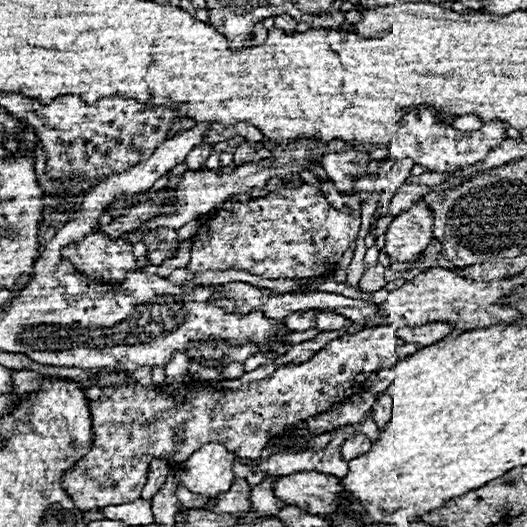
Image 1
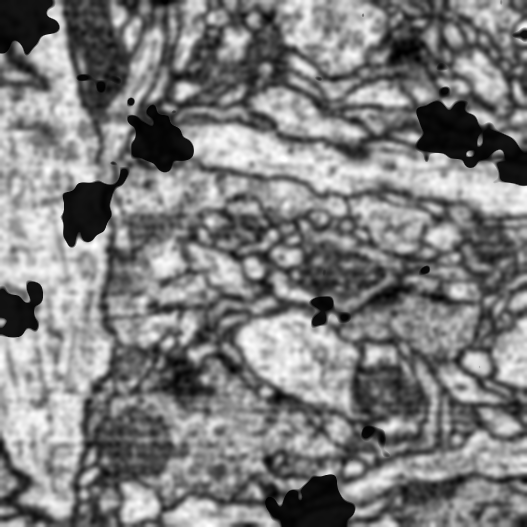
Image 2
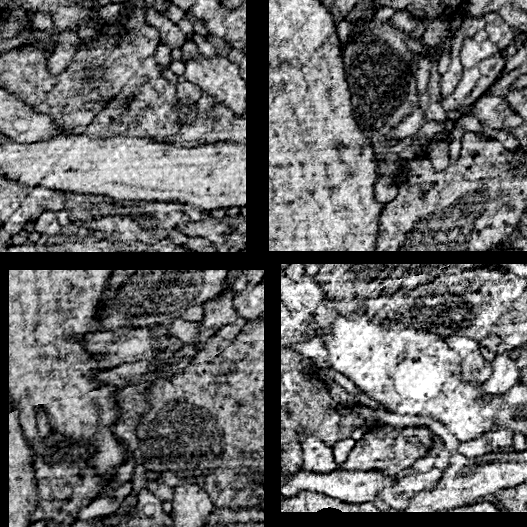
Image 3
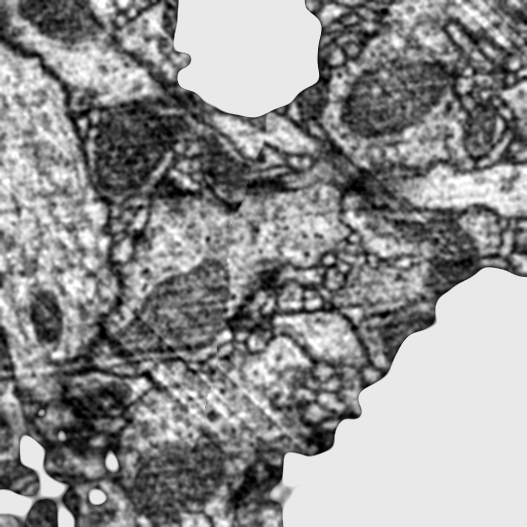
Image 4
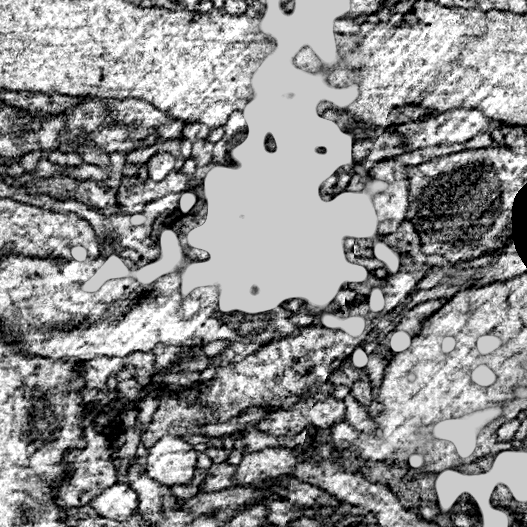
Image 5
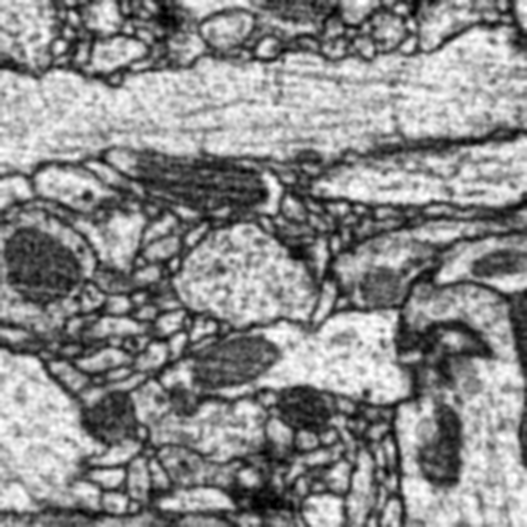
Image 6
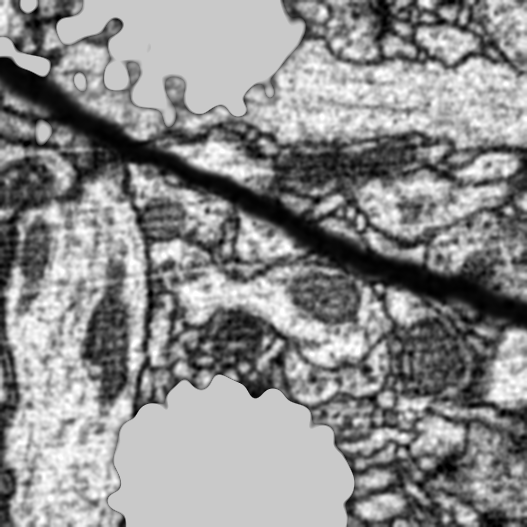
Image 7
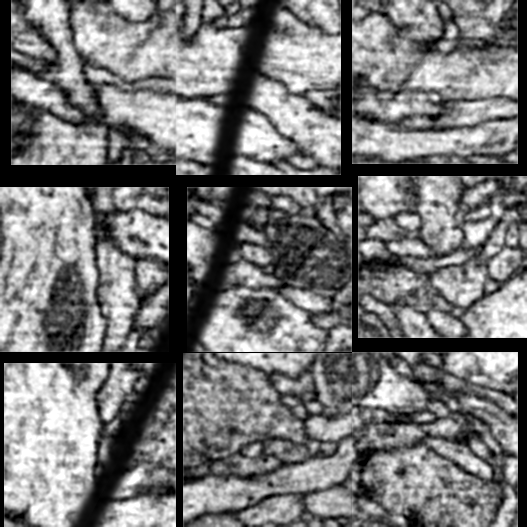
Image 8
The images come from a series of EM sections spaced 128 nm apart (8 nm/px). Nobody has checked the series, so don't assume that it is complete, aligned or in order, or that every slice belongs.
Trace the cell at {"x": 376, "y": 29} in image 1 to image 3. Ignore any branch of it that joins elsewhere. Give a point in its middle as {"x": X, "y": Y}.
{"x": 218, "y": 77}

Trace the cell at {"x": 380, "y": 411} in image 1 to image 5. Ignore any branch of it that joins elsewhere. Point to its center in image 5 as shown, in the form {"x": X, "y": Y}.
{"x": 362, "y": 389}

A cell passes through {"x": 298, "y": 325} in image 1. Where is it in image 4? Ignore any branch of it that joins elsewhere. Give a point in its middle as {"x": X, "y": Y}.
{"x": 334, "y": 279}

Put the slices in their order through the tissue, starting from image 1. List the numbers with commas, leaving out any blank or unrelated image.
1, 5, 6, 7, 8, 2, 3, 4

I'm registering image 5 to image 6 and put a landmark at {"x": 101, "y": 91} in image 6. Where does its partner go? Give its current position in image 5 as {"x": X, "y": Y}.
{"x": 395, "y": 50}

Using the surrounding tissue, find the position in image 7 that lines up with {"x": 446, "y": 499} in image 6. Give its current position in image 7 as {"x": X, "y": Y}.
{"x": 83, "y": 433}

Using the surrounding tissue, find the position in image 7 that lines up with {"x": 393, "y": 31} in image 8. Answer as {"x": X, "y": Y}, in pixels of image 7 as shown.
{"x": 449, "y": 77}

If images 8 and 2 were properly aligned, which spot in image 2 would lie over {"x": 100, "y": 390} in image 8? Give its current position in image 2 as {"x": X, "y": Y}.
{"x": 98, "y": 400}

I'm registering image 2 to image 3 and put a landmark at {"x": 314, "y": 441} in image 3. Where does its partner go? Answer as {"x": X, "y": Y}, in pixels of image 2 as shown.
{"x": 251, "y": 473}

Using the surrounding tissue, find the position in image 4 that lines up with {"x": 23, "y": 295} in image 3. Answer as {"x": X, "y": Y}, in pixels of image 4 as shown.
{"x": 38, "y": 342}

